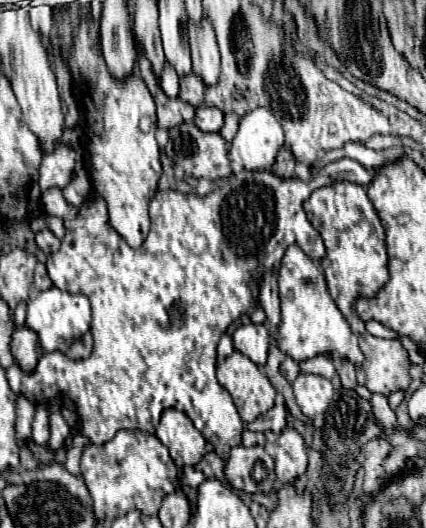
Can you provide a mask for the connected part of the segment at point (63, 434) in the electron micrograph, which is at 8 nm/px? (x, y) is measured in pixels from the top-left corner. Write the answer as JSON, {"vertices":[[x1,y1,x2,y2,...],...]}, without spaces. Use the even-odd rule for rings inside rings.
{"vertices":[[57,409,57,411,51,411,51,415,49,415,49,427,51,427,49,447,51,447,53,451,57,451,59,447,63,447,65,439,69,437,69,425,67,425,67,421,63,419,63,415,61,415,59,409]]}

